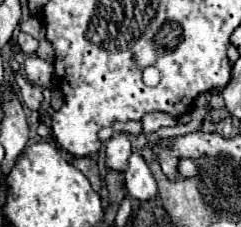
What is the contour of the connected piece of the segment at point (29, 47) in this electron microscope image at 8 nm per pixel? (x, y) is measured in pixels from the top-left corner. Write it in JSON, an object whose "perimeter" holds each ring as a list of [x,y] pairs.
{"perimeter":[[[23,31],[19,33],[17,43],[21,45],[21,51],[23,51],[23,53],[27,53],[27,55],[33,55],[33,53],[37,51],[37,45],[39,45],[35,37],[31,37],[29,33],[23,33]]]}

